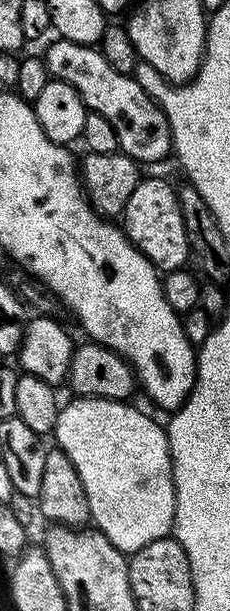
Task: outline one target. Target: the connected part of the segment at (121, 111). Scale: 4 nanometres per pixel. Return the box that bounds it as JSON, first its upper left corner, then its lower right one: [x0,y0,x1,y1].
[44,38,174,164]

